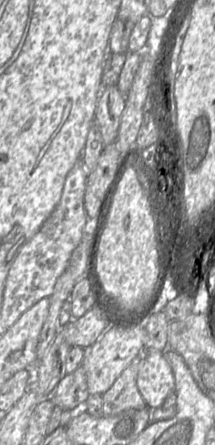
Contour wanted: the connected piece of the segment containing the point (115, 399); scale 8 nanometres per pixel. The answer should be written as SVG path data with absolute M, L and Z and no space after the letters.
M143 351L123 370L113 385L102 394L103 415L115 416L125 410L148 408L137 387Z

